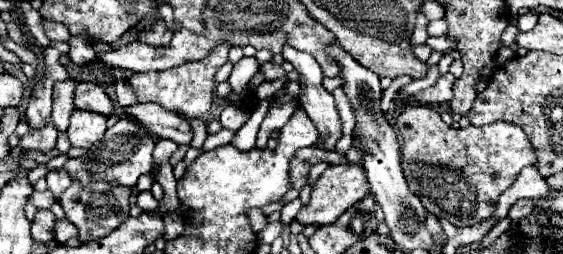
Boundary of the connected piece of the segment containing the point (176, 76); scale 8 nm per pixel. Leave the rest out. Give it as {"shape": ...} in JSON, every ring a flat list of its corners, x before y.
{"shape":[[218,44,210,56,198,62,190,64,180,64,178,68,170,68,168,72,134,72,128,78,128,84,132,86,138,102,156,102,166,110,178,112,184,118,202,118,204,114,210,112,214,104,214,90,216,90,216,72,218,68,228,60,228,50,230,44]]}

